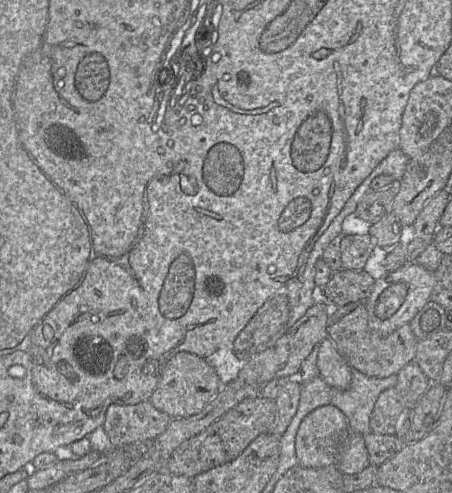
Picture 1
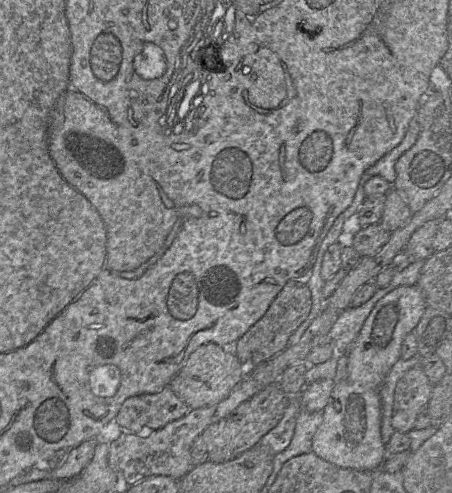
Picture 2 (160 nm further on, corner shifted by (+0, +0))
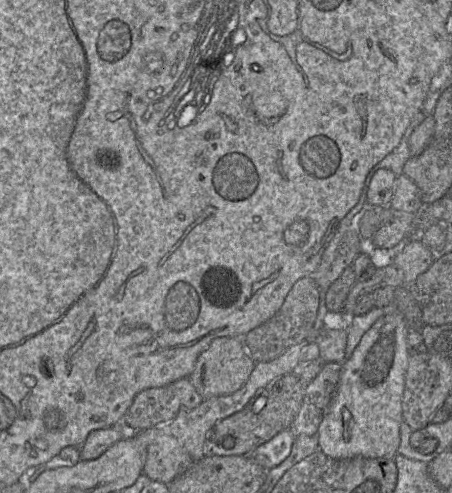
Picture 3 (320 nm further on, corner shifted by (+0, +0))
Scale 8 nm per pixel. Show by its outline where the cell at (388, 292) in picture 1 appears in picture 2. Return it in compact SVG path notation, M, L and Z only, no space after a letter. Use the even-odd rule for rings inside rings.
M417 285L400 286L381 298L348 352L345 378L334 385L323 410L323 420L312 442L312 452L341 468L374 471L386 459L381 437L380 389L391 368L400 359L405 337L412 333L427 308Z

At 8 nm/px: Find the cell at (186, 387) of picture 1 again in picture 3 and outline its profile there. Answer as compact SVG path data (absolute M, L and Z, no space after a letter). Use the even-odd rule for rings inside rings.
M219 337L211 341L196 362L195 369L187 378L204 398L230 394L241 388L248 380L256 362L250 357L242 338Z

